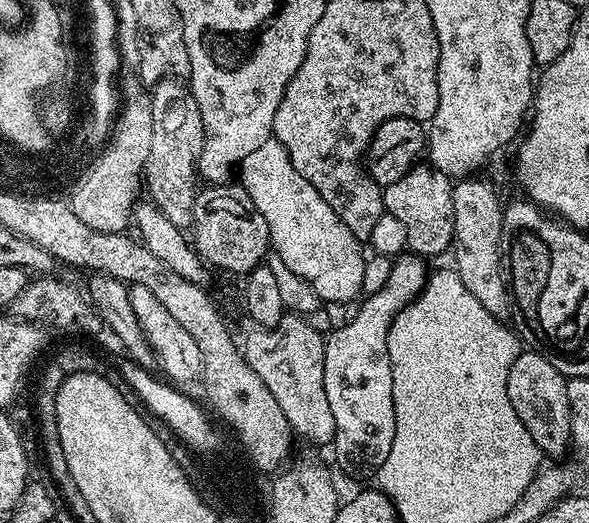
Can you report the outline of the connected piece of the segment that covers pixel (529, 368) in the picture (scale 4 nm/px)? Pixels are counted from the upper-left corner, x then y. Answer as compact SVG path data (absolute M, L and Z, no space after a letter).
M522 351L516 356L506 379L506 391L518 419L522 419L522 427L530 431L530 439L538 443L541 454L548 459L563 458L572 443L572 401L568 398L568 383L569 378L560 373L548 357L531 351Z

